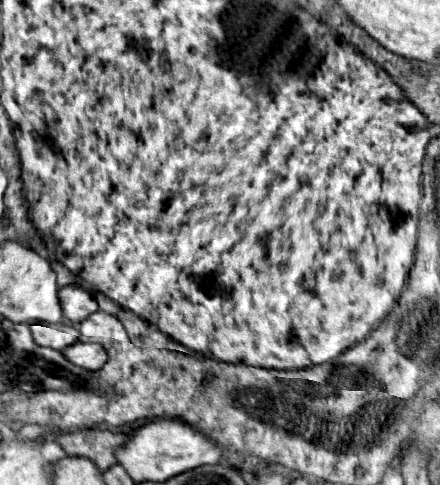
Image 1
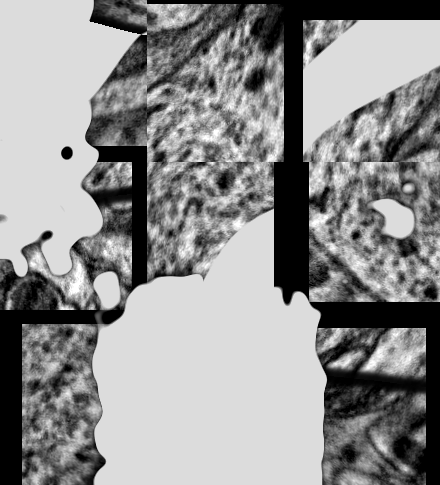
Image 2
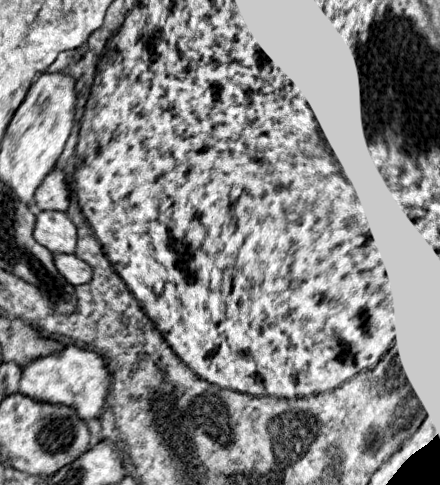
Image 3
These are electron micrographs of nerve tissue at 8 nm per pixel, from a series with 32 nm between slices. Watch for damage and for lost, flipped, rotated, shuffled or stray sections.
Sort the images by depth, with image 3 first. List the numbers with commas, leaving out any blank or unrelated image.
3, 1, 2

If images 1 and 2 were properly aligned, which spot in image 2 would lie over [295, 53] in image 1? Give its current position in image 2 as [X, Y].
[277, 18]

